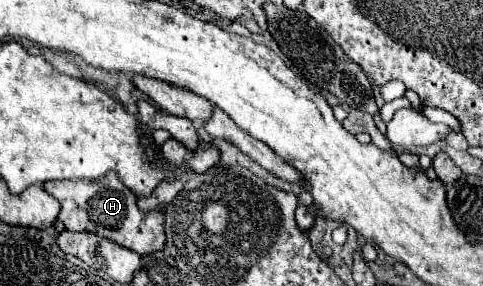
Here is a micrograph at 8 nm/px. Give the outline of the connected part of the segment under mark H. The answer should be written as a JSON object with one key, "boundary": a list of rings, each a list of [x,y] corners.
{"boundary":[[[108,172],[98,180],[50,180],[42,186],[60,202],[62,208],[58,220],[62,220],[66,230],[88,230],[100,234],[124,248],[138,252],[140,256],[164,250],[164,210],[142,212],[136,206],[136,194],[132,194],[132,190],[124,186],[124,182],[120,182],[118,174]]]}

